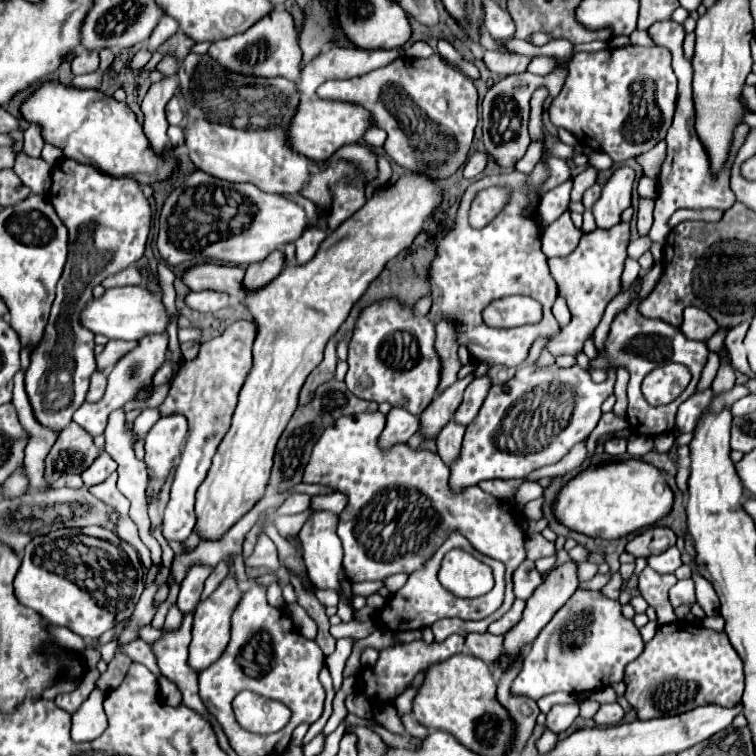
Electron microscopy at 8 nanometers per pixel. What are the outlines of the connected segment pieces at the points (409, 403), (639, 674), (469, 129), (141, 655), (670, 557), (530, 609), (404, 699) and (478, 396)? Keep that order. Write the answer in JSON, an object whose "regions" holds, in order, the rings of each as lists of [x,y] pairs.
{"regions":[[[[382,300],[362,310],[348,350],[346,386],[352,394],[378,404],[390,402],[410,414],[422,414],[432,402],[438,380],[440,360],[434,350],[434,324],[426,316],[412,316],[398,300]]],[[[676,620],[658,628],[644,652],[626,666],[626,700],[636,708],[640,720],[682,714],[706,704],[734,708],[744,692],[742,660],[724,632]]],[[[432,54],[430,58],[424,60],[398,58],[392,64],[372,70],[364,76],[350,80],[328,80],[318,88],[318,96],[336,98],[344,102],[360,102],[360,106],[364,106],[372,114],[376,126],[388,132],[384,150],[394,162],[416,172],[426,172],[440,180],[452,176],[458,170],[458,166],[464,162],[478,122],[478,112],[476,112],[478,94],[474,82],[460,70],[448,66],[438,54]]],[[[134,640],[134,642],[126,644],[126,646],[124,646],[124,652],[126,652],[134,662],[140,662],[140,664],[144,664],[148,670],[152,670],[158,678],[162,676],[162,672],[160,672],[160,668],[158,668],[158,662],[156,662],[156,654],[154,654],[152,646],[146,644],[144,640]]],[[[676,546],[668,548],[668,550],[662,552],[662,554],[652,554],[652,556],[648,556],[648,566],[650,566],[652,570],[656,570],[658,574],[674,572],[680,564],[682,564],[682,560],[680,560],[680,550],[678,550]]],[[[568,560],[556,566],[552,572],[548,572],[548,576],[544,578],[544,584],[538,586],[538,590],[528,598],[524,618],[508,634],[504,634],[504,648],[508,650],[508,658],[518,656],[530,642],[534,642],[534,638],[548,624],[548,620],[552,620],[552,616],[572,598],[576,590],[578,590],[578,564],[574,560]]],[[[411,688],[402,693],[395,701],[395,707],[399,718],[403,714],[409,713],[412,710],[413,700],[418,692],[419,688]]],[[[488,376],[474,378],[474,380],[470,382],[470,386],[466,388],[466,392],[464,392],[464,400],[462,400],[460,408],[458,408],[456,414],[454,414],[454,420],[456,420],[458,424],[462,424],[462,426],[468,426],[468,424],[476,418],[476,414],[478,414],[482,402],[484,402],[484,398],[486,398],[486,394],[488,394],[488,390],[490,390]]]]}

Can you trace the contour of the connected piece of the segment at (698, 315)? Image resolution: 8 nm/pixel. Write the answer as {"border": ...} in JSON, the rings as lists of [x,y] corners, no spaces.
{"border":[[[688,306],[684,310],[684,320],[682,320],[680,330],[690,340],[708,340],[718,330],[718,324],[706,310]]]}

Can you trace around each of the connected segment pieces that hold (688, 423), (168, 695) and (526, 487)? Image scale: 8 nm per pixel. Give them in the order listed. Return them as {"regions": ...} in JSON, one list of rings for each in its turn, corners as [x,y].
{"regions":[[[[706,390],[706,392],[700,392],[700,394],[692,394],[678,408],[678,414],[676,414],[676,434],[692,432],[700,412],[710,404],[710,400],[712,400],[712,390]]],[[[160,678],[160,692],[164,694],[164,700],[170,704],[170,706],[178,706],[182,702],[182,694],[178,690],[178,686],[174,682],[170,682],[168,678]]],[[[524,482],[522,488],[516,492],[516,502],[522,506],[534,498],[540,498],[544,492],[544,488],[538,482]]]]}

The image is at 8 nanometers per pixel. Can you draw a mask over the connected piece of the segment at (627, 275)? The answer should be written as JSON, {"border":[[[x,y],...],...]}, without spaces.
{"border":[[[627,258],[624,266],[625,267],[621,276],[622,289],[620,293],[623,293],[624,291],[628,290],[640,273],[640,265],[637,260]]]}

